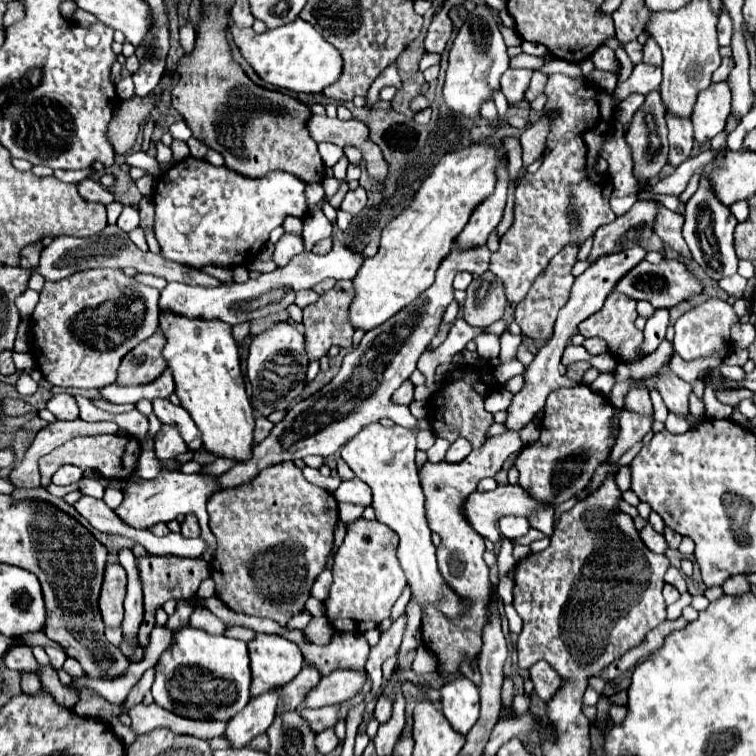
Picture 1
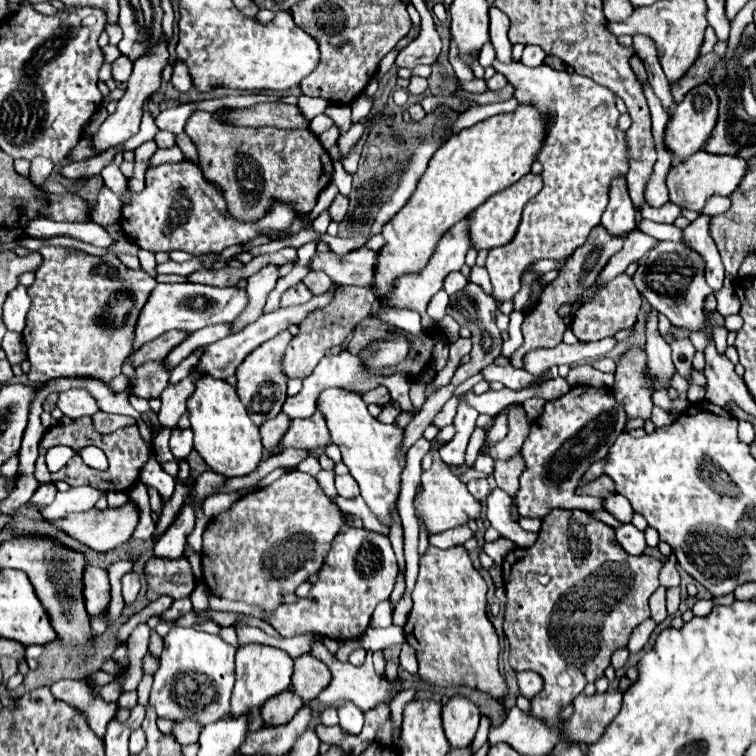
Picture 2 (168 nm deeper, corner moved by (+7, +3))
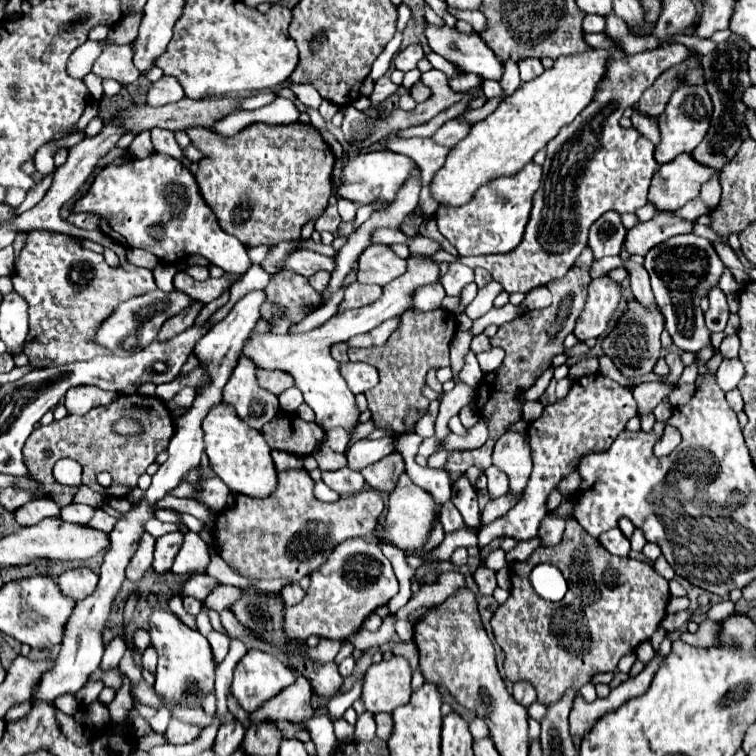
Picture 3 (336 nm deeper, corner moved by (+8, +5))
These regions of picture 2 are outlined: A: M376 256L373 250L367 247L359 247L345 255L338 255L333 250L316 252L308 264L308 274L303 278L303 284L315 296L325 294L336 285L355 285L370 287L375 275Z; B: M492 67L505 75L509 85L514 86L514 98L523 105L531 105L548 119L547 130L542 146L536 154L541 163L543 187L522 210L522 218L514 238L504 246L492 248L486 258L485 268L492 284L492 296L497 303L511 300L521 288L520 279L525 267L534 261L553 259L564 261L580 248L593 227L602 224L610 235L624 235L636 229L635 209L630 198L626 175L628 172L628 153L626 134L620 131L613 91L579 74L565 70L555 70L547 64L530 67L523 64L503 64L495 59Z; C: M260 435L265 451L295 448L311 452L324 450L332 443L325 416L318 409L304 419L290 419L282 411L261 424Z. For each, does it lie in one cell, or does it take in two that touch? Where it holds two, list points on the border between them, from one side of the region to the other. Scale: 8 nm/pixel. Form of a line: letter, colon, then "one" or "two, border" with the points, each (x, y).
A: two, border (308, 271), (322, 271), (335, 285)
B: two, border (625, 175), (619, 174), (610, 183), (607, 190), (607, 203), (599, 219), (600, 222)
C: two, border (290, 419), (285, 431), (275, 444), (275, 449)

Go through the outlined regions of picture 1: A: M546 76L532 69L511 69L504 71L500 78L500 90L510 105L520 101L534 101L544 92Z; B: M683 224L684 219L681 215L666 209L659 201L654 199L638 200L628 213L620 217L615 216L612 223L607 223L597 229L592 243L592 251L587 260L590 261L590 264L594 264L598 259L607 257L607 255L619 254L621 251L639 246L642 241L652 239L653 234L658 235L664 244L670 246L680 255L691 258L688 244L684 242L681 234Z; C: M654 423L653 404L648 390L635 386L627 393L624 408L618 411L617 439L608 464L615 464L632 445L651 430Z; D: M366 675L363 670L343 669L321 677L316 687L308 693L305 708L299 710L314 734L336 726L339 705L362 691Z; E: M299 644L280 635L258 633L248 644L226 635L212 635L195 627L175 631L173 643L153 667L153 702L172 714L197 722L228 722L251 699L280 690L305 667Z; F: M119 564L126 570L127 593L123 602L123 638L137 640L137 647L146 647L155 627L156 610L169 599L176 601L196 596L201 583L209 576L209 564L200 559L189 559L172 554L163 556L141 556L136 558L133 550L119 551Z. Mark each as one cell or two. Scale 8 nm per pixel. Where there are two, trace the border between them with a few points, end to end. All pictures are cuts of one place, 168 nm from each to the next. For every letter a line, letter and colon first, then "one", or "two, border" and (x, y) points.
A: two, border (536, 71), (529, 79), (523, 99)
B: two, border (660, 203), (656, 207), (654, 223), (651, 226), (653, 233)
C: two, border (624, 408), (638, 412), (652, 416)
D: two, border (338, 706), (326, 705), (305, 708)
E: two, border (247, 644), (250, 672), (249, 696), (251, 698)
F: two, border (137, 558), (136, 563), (142, 588), (143, 614), (136, 638)

